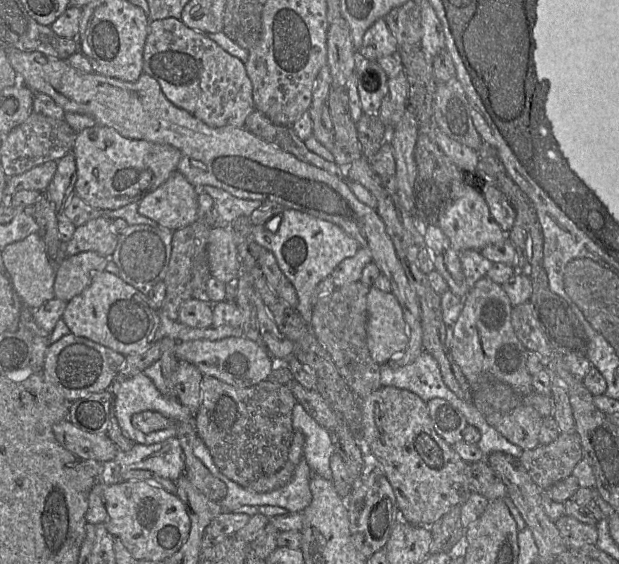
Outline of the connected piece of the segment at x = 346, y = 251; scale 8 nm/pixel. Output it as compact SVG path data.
M289 208L265 224L254 225L252 233L256 243L274 255L280 271L291 282L298 300L295 310L309 325L318 283L329 277L341 261L354 256L360 247L339 226Z

